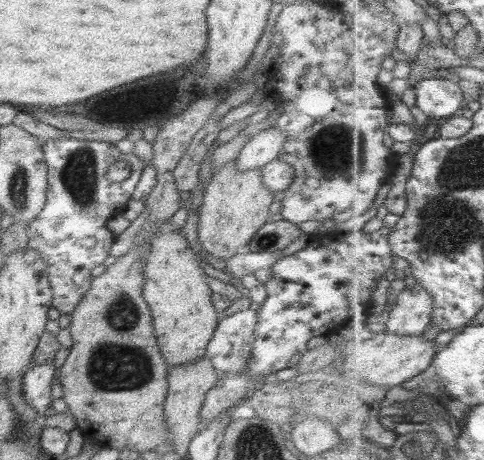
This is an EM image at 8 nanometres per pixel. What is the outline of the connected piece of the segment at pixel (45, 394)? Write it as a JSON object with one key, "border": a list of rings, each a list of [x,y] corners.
{"border":[[[52,360],[45,364],[33,365],[22,376],[22,399],[34,408],[36,414],[43,415],[51,404],[51,380],[55,368]]]}

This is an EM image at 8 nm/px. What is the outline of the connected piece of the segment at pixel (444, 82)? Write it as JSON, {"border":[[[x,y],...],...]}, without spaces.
{"border":[[[442,78],[423,79],[413,86],[416,105],[432,119],[460,114],[464,92],[459,83]]]}

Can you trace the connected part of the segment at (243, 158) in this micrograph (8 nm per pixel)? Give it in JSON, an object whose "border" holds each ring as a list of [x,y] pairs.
{"border":[[[275,126],[250,136],[235,159],[238,171],[261,168],[274,158],[278,158],[285,137],[285,133]]]}

